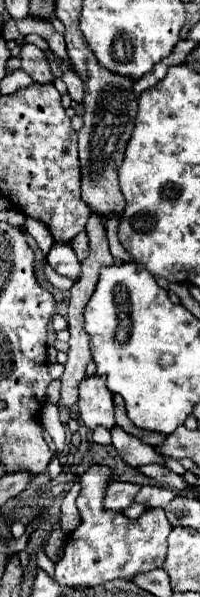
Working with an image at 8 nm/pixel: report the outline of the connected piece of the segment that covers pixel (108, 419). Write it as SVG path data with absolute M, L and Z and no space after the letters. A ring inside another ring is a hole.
M84 377L80 385L80 399L78 399L78 411L80 419L88 429L106 427L112 429L114 423L114 405L112 405L112 393L106 387L104 377Z

